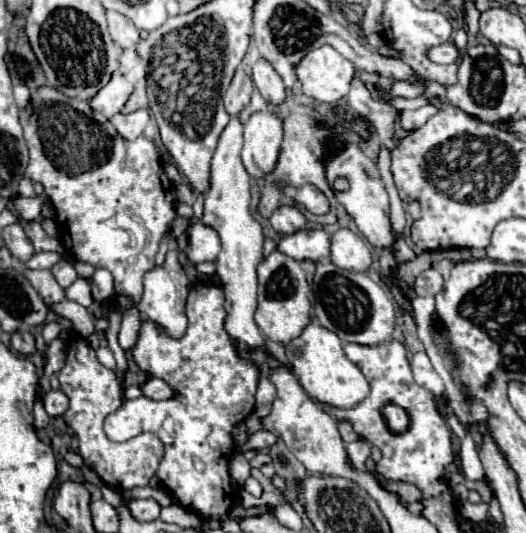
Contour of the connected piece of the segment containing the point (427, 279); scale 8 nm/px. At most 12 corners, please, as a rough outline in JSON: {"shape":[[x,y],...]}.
{"shape":[[426,269],[416,277],[418,295],[436,295],[442,289],[442,275]]}

